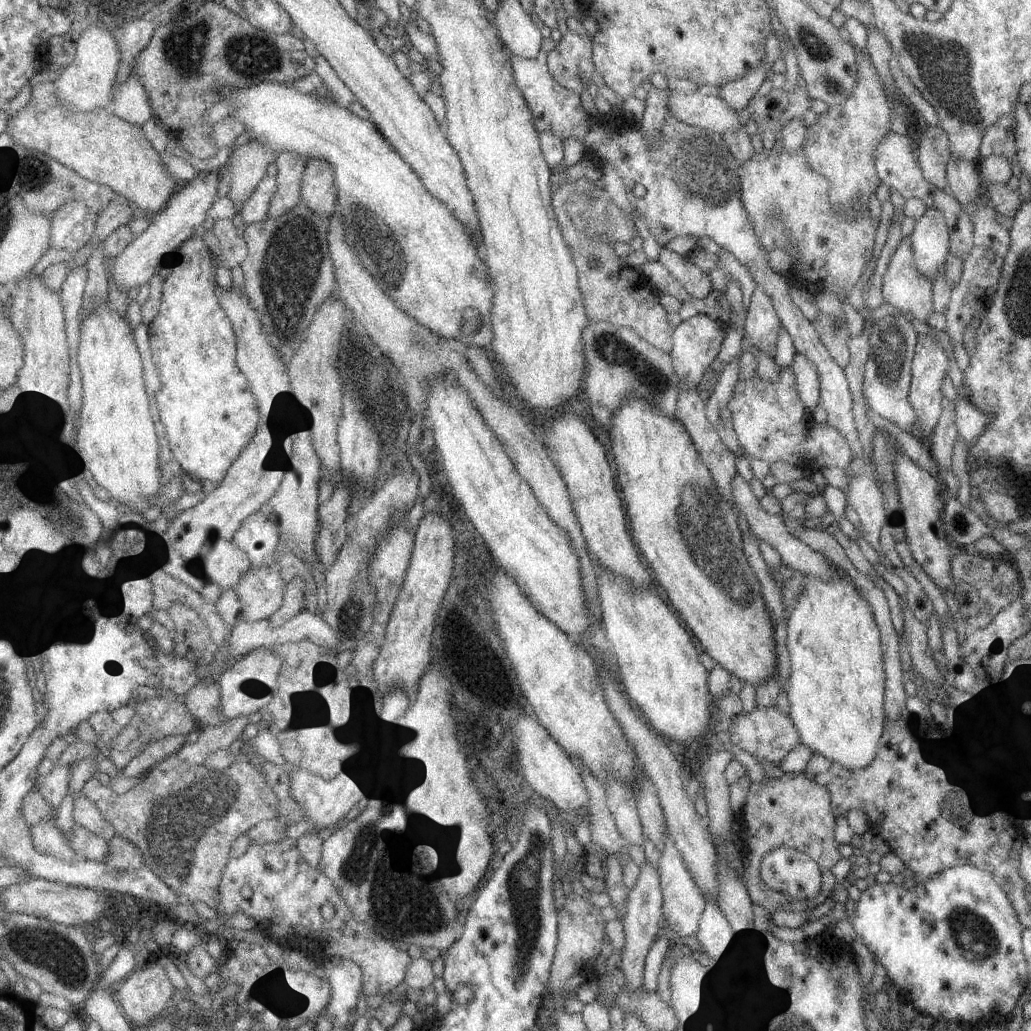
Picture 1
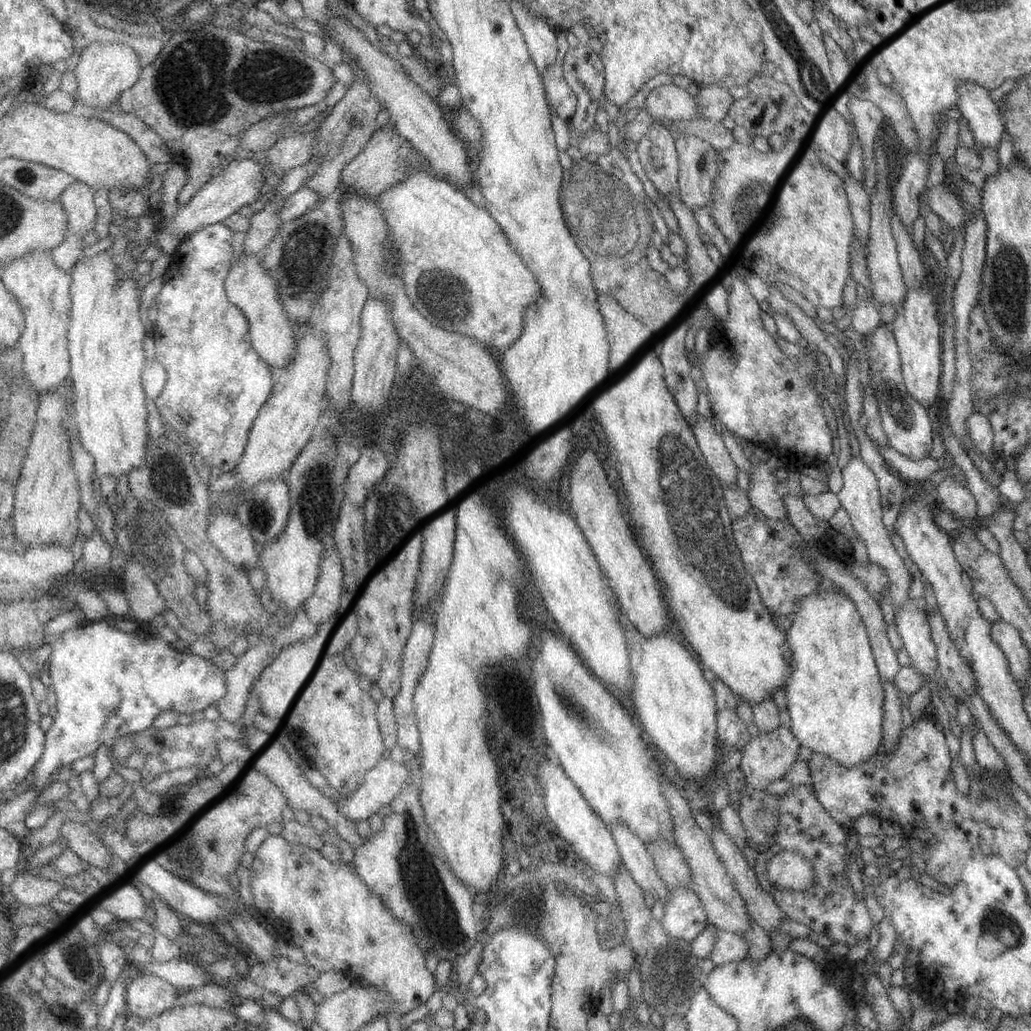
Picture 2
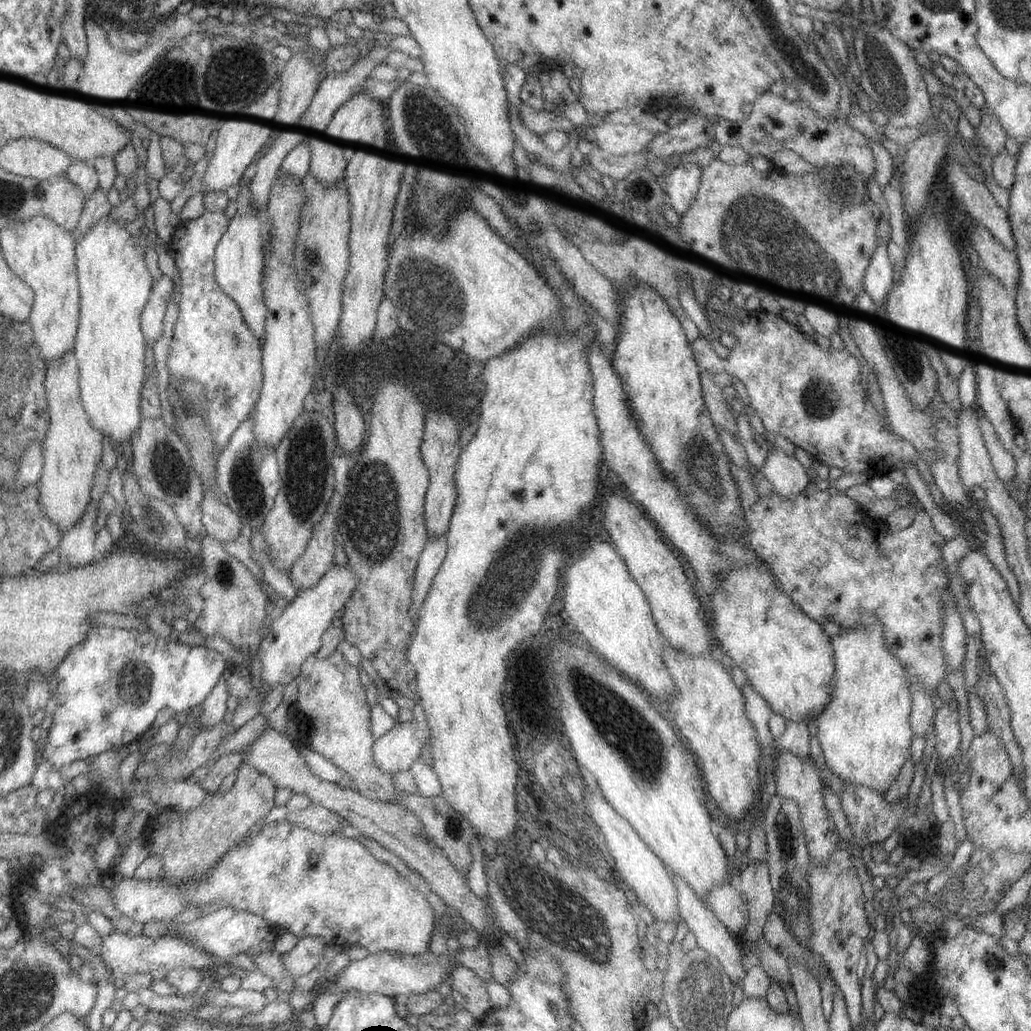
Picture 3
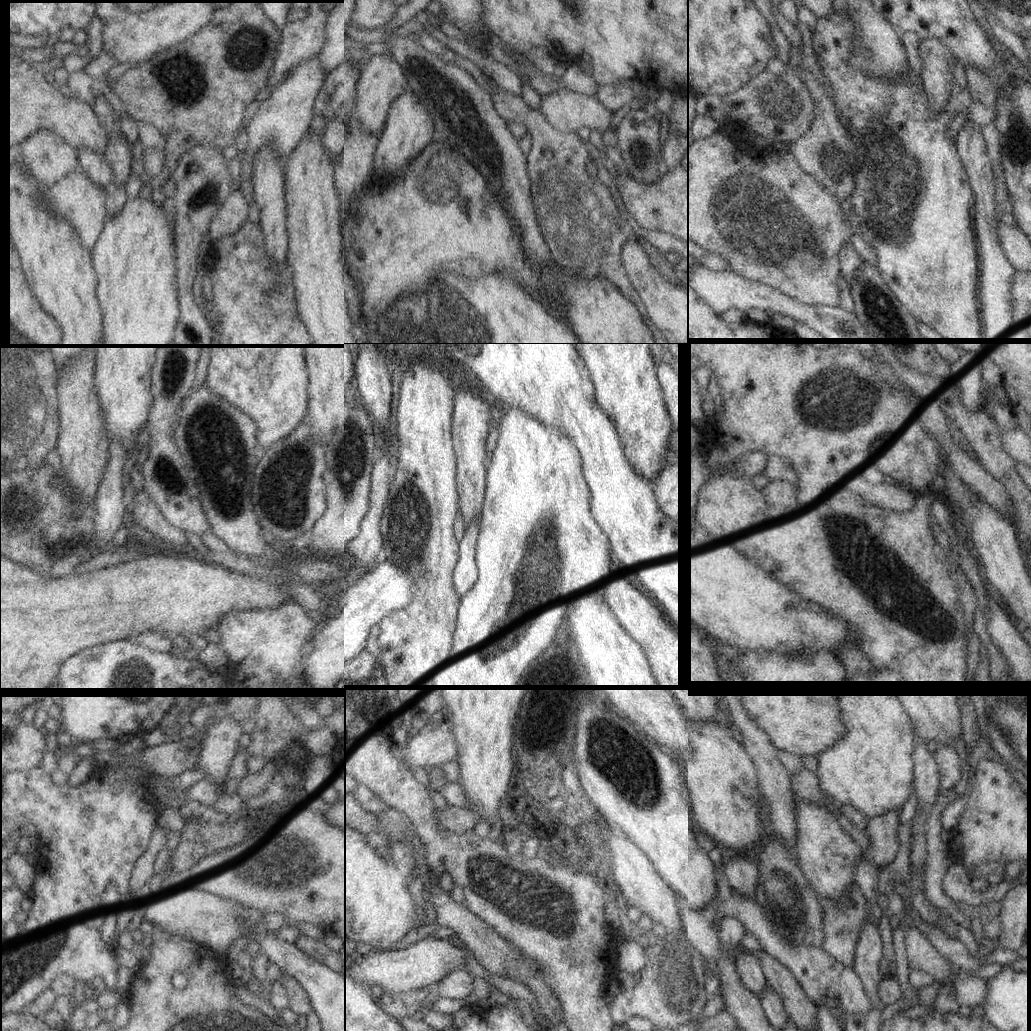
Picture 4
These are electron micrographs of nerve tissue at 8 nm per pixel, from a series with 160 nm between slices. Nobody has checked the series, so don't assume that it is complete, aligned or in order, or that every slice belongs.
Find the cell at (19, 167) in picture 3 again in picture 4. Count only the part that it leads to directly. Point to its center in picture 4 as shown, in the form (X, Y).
(50, 157)

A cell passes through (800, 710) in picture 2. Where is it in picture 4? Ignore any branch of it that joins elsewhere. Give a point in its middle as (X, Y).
(870, 768)

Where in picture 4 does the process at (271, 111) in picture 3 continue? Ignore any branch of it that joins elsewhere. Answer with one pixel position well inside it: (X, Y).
(300, 40)

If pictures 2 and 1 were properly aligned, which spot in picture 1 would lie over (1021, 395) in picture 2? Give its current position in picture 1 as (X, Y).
(1029, 388)

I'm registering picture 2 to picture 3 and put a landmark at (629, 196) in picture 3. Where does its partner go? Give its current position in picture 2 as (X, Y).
(646, 169)

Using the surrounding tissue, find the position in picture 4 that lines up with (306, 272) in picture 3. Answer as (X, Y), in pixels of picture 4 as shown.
(342, 295)

